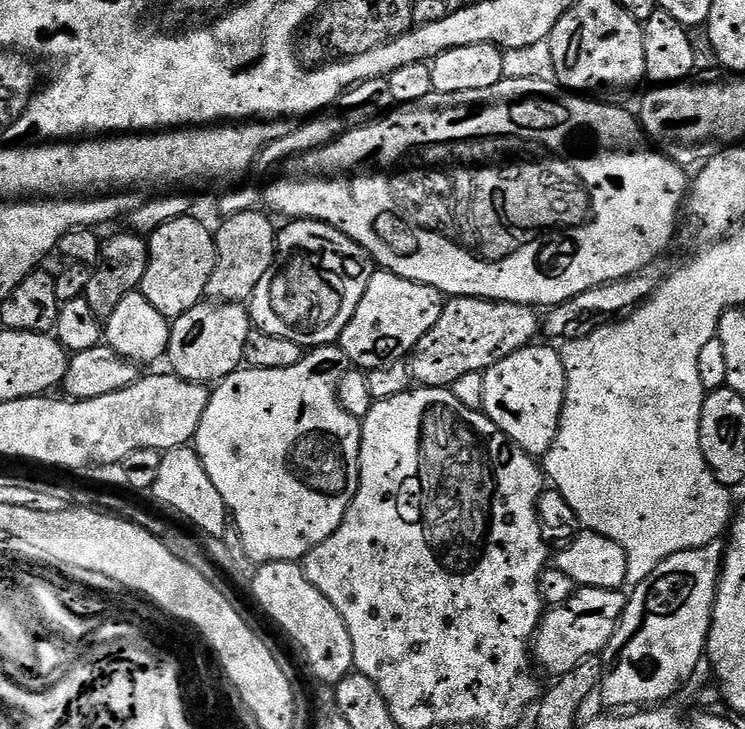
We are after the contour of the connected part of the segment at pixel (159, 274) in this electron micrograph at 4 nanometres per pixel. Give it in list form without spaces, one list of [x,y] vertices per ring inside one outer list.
[[[189,214],[178,218],[174,222],[166,222],[153,236],[147,237],[148,241],[148,265],[146,274],[142,278],[138,291],[170,322],[177,320],[182,314],[194,310],[205,299],[210,282],[210,274],[214,274],[216,265],[216,237],[213,229],[207,228],[200,220],[195,220],[195,215]]]

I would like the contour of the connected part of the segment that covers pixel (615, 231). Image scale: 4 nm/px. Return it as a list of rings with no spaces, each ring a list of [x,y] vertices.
[[[503,79],[484,90],[466,90],[460,94],[432,91],[413,104],[393,107],[391,112],[371,124],[349,127],[334,142],[288,161],[279,173],[281,176],[262,192],[262,204],[269,213],[288,216],[284,218],[317,220],[334,226],[365,248],[383,271],[410,278],[410,282],[434,286],[445,297],[474,296],[477,300],[527,304],[547,310],[586,290],[594,290],[594,286],[638,276],[657,263],[656,259],[667,250],[676,232],[676,219],[680,212],[682,216],[690,191],[690,176],[684,172],[687,171],[675,160],[669,160],[663,151],[653,150],[645,143],[639,119],[626,109],[599,104],[596,98],[573,94],[550,80]]]

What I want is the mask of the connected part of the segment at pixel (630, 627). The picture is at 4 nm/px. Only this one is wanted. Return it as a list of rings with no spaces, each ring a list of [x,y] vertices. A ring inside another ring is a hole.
[[[717,542],[698,550],[682,550],[631,589],[620,624],[602,653],[599,688],[605,709],[663,705],[695,674],[706,656],[724,549],[725,545]]]

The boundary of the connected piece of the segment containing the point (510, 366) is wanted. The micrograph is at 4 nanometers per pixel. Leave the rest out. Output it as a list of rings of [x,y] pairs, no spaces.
[[[533,342],[527,348],[502,358],[484,373],[484,415],[533,458],[543,458],[558,434],[566,390],[566,374],[559,351],[547,343],[540,343]]]

